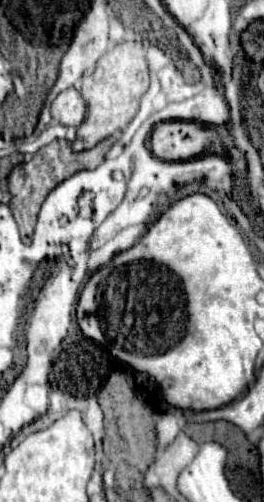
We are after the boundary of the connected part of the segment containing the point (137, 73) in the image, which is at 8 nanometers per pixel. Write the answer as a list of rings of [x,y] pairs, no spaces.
[[[123,42],[107,52],[99,62],[97,70],[83,80],[81,94],[87,102],[87,116],[77,128],[77,140],[73,150],[89,150],[97,142],[111,136],[115,130],[123,130],[139,108],[139,100],[149,86],[149,70],[145,58],[145,46],[141,42]]]

